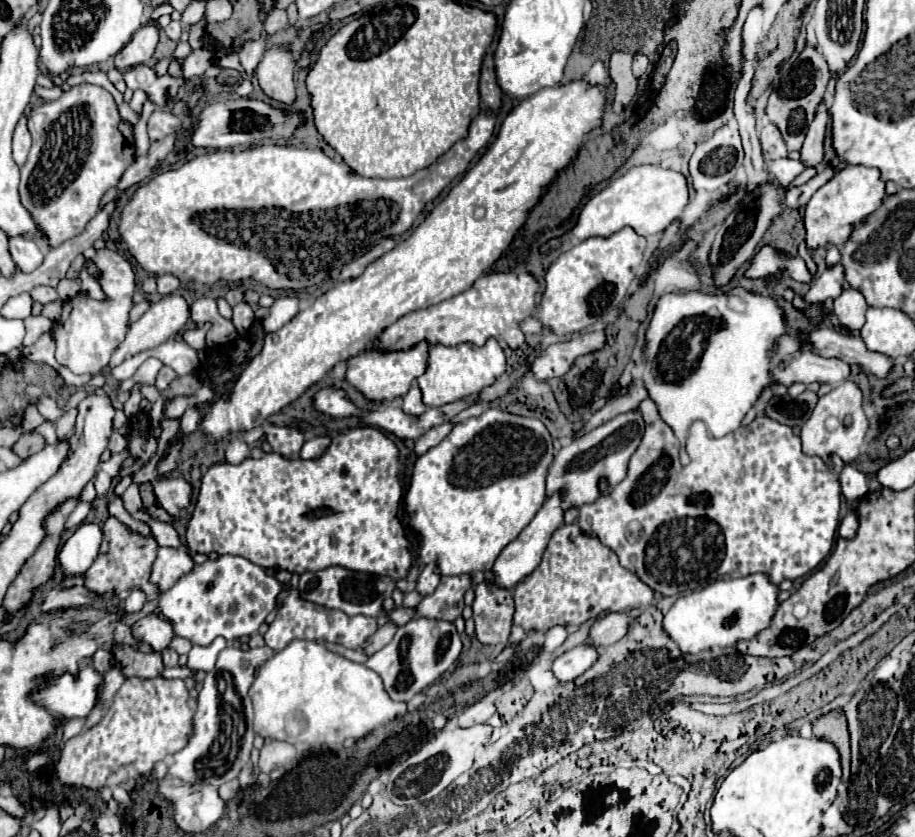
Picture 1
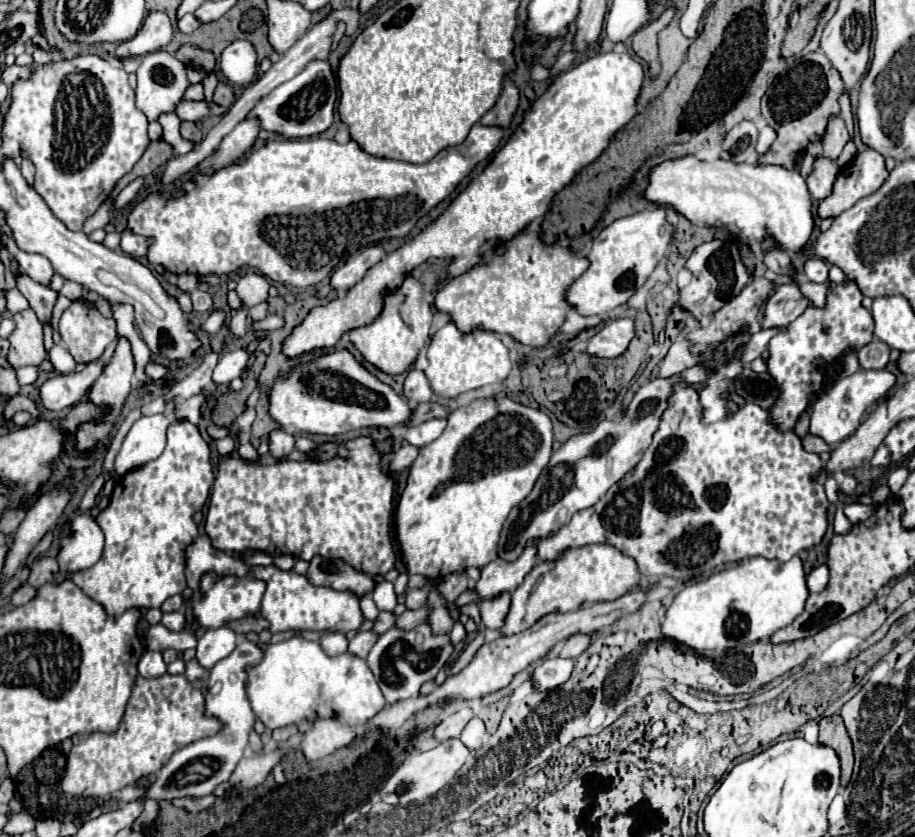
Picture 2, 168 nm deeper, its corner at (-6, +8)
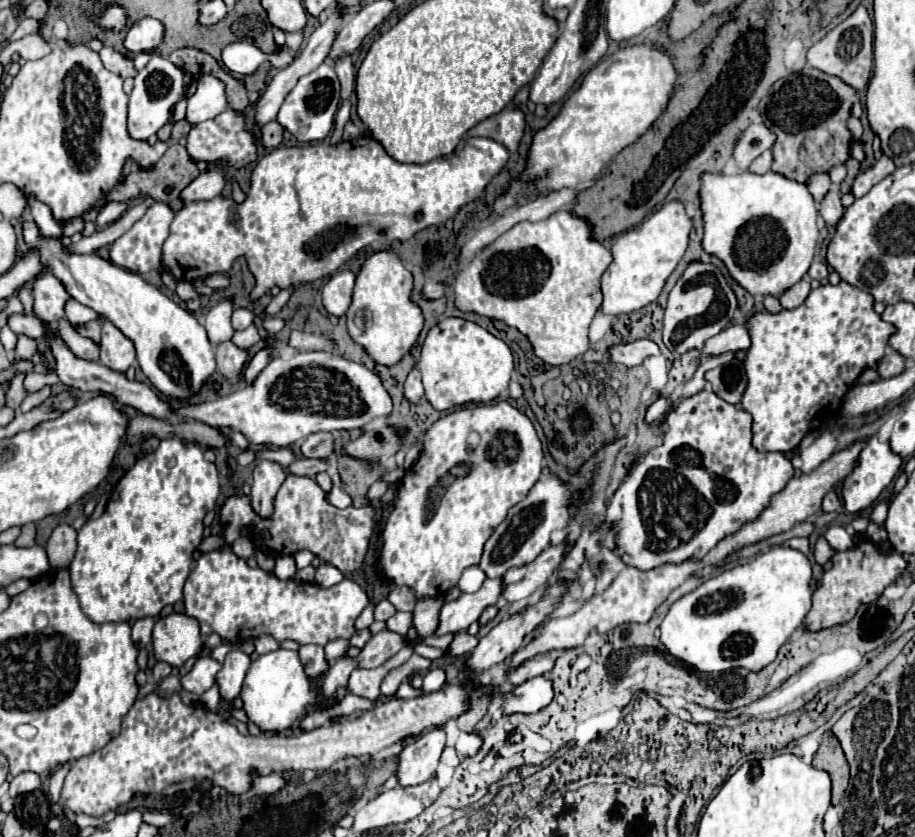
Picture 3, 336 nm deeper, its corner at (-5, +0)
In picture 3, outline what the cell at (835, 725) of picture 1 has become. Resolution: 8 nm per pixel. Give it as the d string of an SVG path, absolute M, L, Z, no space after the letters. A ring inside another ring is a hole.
M830 731L824 733L820 749L814 755L812 765L830 775L830 779L832 779L832 805L838 805L844 797L850 775L848 775L848 763L846 763L844 751L840 749L840 743L836 741L836 737Z

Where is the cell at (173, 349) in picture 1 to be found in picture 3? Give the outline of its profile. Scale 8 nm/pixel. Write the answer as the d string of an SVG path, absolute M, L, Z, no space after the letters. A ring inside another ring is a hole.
M222 301L222 303L214 305L214 307L206 313L206 317L204 317L204 327L206 327L206 333L210 335L210 341L212 341L214 345L232 339L232 335L234 335L234 329L232 329L231 324L232 312L232 302Z

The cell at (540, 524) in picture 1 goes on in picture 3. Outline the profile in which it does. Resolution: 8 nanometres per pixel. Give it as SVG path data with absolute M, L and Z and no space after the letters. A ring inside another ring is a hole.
M486 579L478 591L462 593L458 601L444 601L434 637L466 631L468 625L474 623L488 605L494 605L498 601L498 597L500 597L500 581Z

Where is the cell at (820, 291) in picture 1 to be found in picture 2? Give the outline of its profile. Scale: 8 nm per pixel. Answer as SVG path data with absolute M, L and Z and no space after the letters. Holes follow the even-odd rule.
M781 285L765 305L765 327L785 327L807 307L813 307L813 301L801 293L799 285Z

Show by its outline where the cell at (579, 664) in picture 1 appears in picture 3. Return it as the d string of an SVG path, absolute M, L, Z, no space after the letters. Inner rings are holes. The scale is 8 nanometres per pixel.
M538 675L506 693L502 699L502 711L504 715L536 713L544 709L552 701L552 697L554 697L552 681L546 679L544 675Z

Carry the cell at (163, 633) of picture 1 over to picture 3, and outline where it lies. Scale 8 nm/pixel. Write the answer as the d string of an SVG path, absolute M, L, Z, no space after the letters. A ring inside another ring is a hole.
M144 617L144 619L138 619L134 625L132 625L132 641L138 645L138 647L146 647L152 639L152 629L154 629L154 619L152 617Z

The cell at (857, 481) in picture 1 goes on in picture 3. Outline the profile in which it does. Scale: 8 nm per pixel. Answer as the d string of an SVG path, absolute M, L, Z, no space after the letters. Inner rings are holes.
M830 489L830 491L824 495L824 499L822 499L822 511L824 511L824 513L838 511L838 509L840 509L840 505L842 505L842 501L840 501L840 497L838 497L836 489Z

